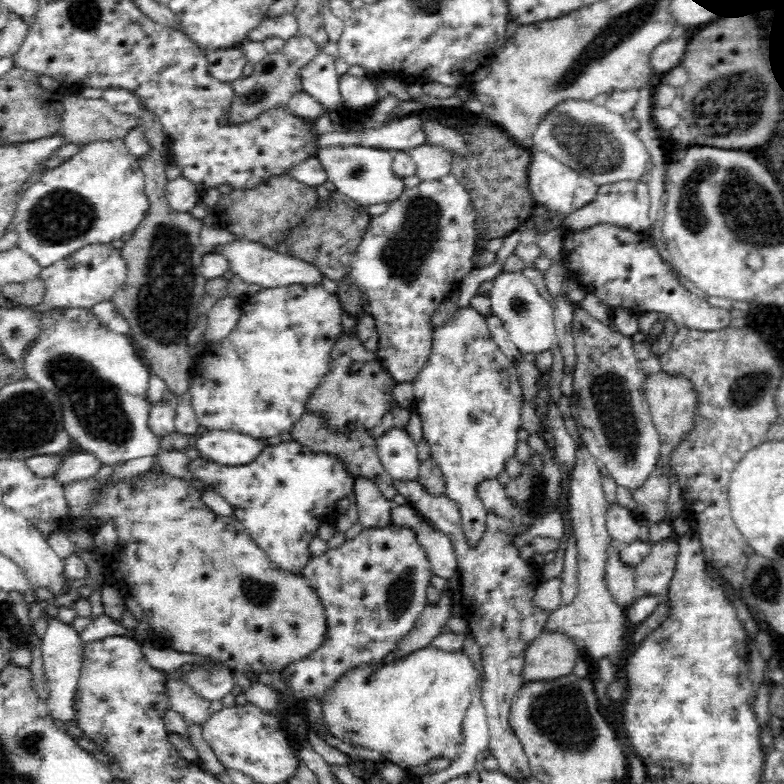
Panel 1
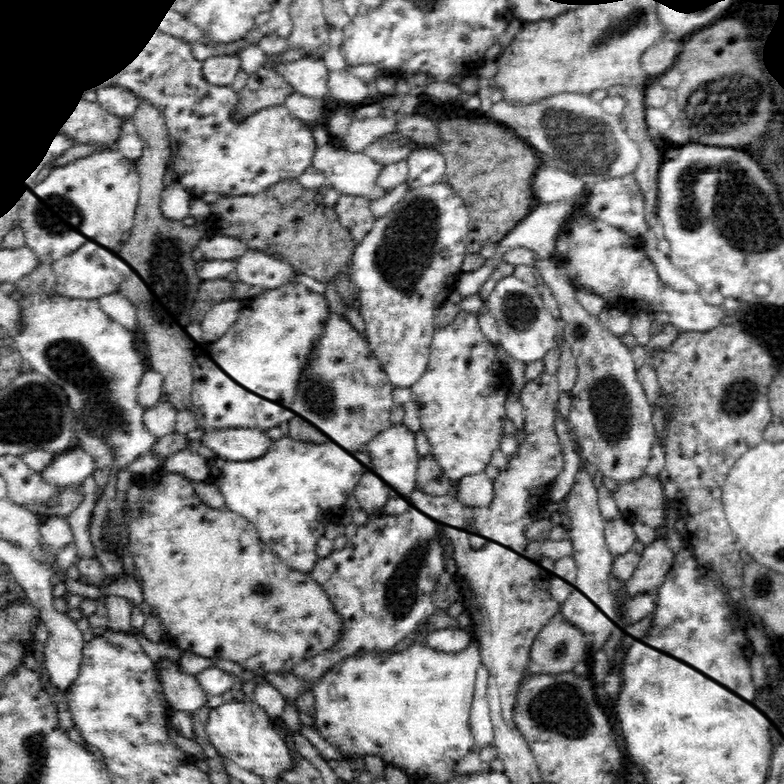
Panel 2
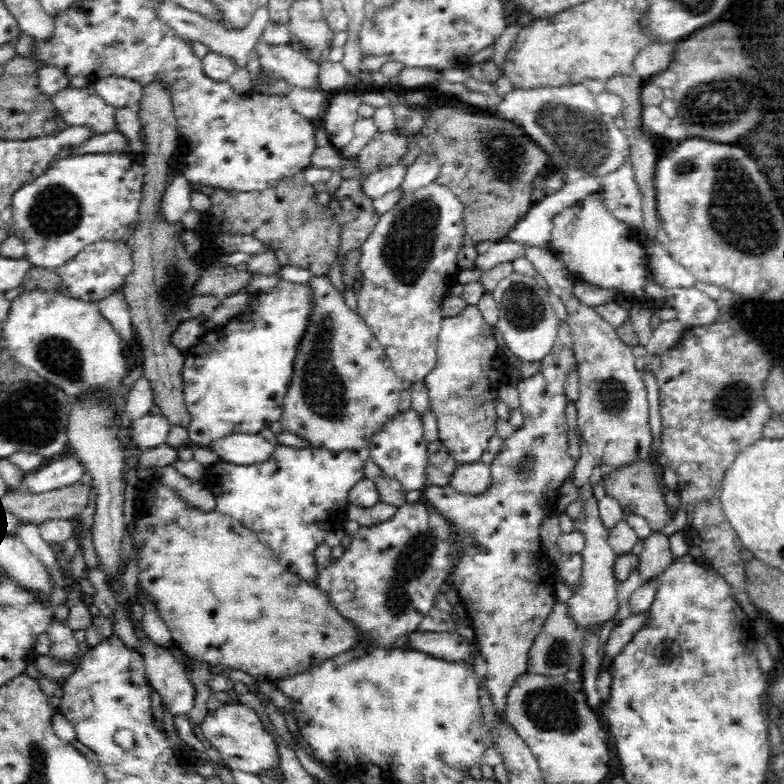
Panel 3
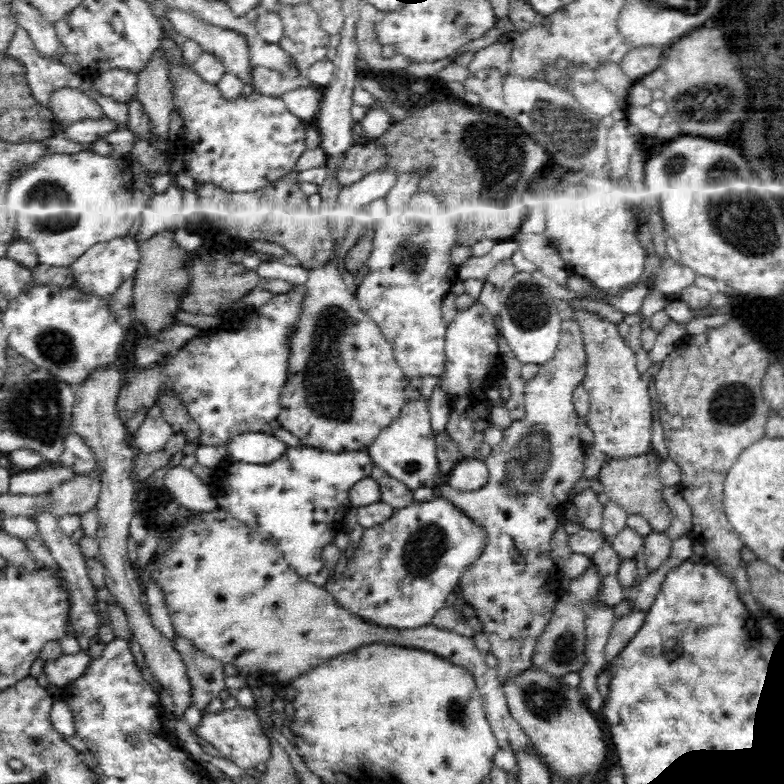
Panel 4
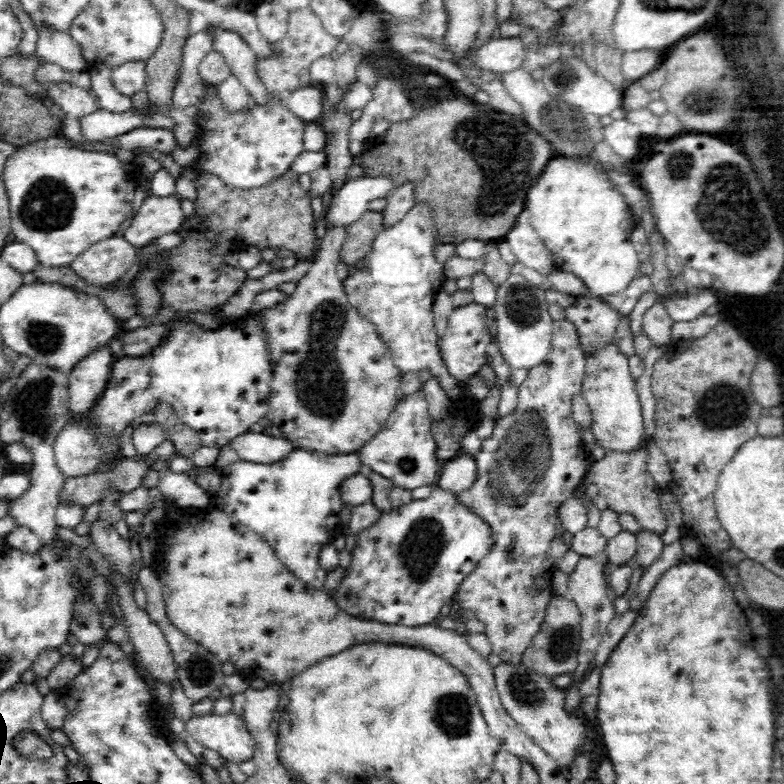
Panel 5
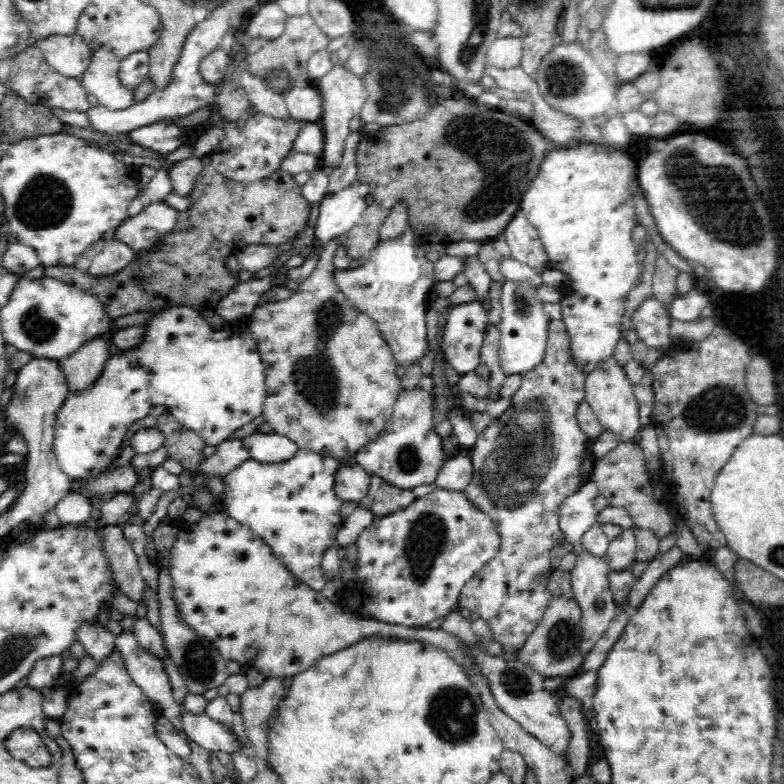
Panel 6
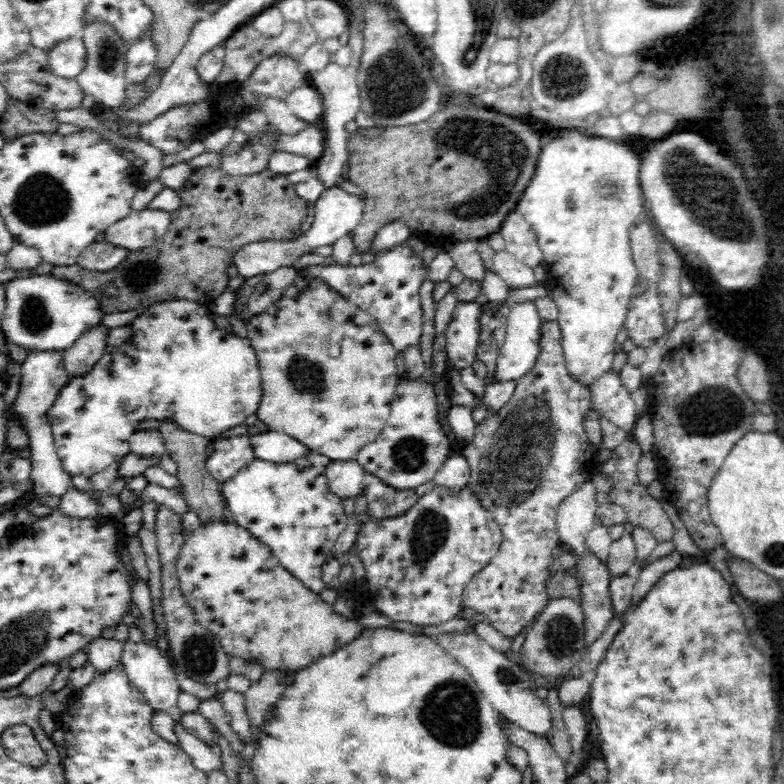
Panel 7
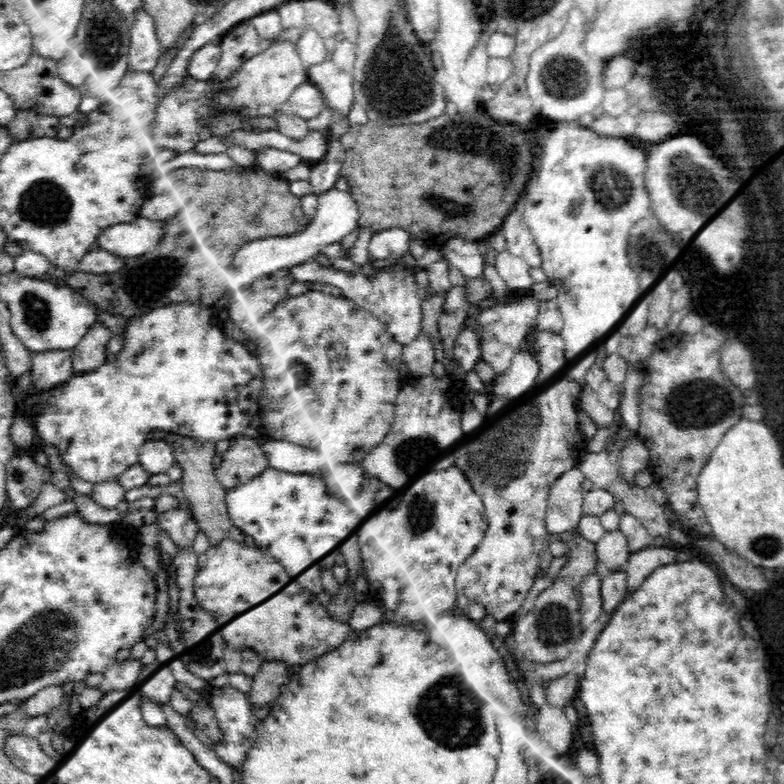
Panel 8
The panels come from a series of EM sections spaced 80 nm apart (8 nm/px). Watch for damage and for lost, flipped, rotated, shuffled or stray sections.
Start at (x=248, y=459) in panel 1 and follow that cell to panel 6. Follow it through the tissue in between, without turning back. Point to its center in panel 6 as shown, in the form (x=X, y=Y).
(x=265, y=447)

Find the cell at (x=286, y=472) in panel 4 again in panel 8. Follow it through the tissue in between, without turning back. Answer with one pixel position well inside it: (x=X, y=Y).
(x=292, y=517)

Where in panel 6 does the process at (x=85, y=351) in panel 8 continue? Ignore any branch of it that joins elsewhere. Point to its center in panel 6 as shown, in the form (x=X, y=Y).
(x=82, y=369)

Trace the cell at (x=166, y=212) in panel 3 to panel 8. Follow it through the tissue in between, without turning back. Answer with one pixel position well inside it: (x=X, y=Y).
(x=130, y=240)

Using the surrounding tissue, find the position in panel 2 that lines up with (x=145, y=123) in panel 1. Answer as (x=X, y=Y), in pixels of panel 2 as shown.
(x=141, y=128)

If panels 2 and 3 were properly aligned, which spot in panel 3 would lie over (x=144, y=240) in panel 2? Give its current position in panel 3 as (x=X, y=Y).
(x=149, y=234)

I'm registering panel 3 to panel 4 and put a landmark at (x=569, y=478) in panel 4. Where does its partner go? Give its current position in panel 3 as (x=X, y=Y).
(x=564, y=478)

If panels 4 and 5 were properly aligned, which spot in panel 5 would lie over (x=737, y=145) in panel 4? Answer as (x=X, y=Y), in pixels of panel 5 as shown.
(x=742, y=145)

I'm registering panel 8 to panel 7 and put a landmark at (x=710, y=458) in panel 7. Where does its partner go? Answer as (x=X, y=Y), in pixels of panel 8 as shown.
(x=702, y=449)

